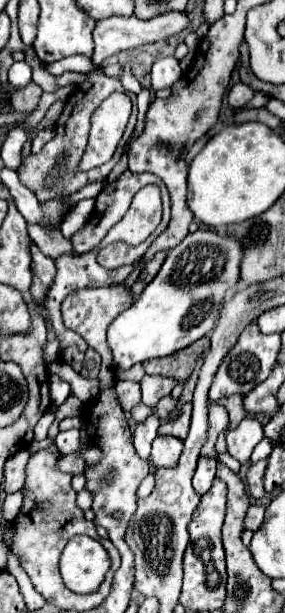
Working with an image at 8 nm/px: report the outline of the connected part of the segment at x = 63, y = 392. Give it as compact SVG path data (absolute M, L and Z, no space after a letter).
M51 375L49 379L51 385L51 397L53 397L53 405L61 405L67 397L69 397L69 385L59 377L59 375Z

